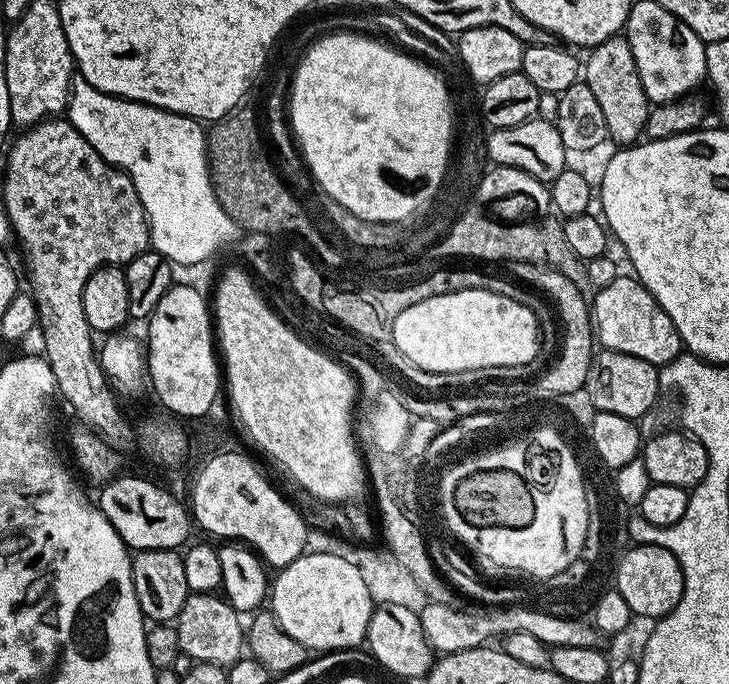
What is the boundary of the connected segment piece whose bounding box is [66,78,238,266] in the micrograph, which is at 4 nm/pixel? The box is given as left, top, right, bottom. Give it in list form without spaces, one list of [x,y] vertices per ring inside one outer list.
[[[83,78],[73,79],[66,118],[80,131],[82,138],[86,138],[86,142],[98,150],[106,163],[126,172],[134,182],[134,190],[138,190],[138,198],[148,216],[151,247],[173,265],[200,264],[210,259],[238,232],[238,226],[229,218],[226,210],[222,210],[216,197],[208,163],[208,141],[201,121],[191,116],[179,116],[176,112],[167,112],[165,108],[155,108],[152,104],[142,104],[138,100],[112,96]]]

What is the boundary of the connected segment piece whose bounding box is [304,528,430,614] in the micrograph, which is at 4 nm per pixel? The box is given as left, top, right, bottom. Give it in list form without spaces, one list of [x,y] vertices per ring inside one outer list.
[[[309,528],[304,550],[307,554],[334,554],[346,558],[346,562],[350,562],[350,566],[355,566],[358,574],[362,574],[362,582],[366,582],[366,590],[370,590],[373,601],[377,605],[406,606],[406,610],[414,610],[419,614],[430,600],[430,596],[424,593],[427,592],[425,585],[416,581],[414,574],[410,574],[410,570],[406,570],[403,562],[393,552],[389,552],[386,547],[368,547],[372,546],[357,546],[331,532]]]

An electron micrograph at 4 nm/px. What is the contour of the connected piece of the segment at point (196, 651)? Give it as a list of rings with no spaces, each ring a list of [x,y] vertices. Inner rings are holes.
[[[193,592],[186,598],[174,621],[178,646],[195,662],[231,666],[241,659],[246,648],[246,628],[223,595],[211,592]],[[241,651],[241,652],[240,652]]]

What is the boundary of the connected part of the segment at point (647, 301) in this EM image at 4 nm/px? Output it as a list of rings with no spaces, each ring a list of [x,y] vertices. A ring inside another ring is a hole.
[[[617,274],[610,286],[599,289],[590,300],[594,336],[609,352],[630,354],[657,366],[671,364],[681,355],[680,335],[662,306],[644,289],[635,275]]]

